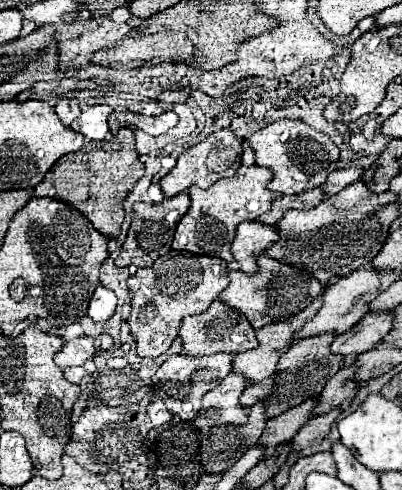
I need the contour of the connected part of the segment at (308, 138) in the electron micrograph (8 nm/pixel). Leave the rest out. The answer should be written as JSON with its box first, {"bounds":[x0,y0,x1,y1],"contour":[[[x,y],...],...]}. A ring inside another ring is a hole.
{"bounds":[251,119,339,195],"contour":[[[279,119],[273,125],[251,135],[251,147],[257,157],[259,167],[269,167],[275,177],[269,183],[273,193],[281,195],[299,195],[309,189],[321,187],[327,175],[337,169],[339,161],[339,147],[321,131],[315,131],[307,123],[299,119]]]}

